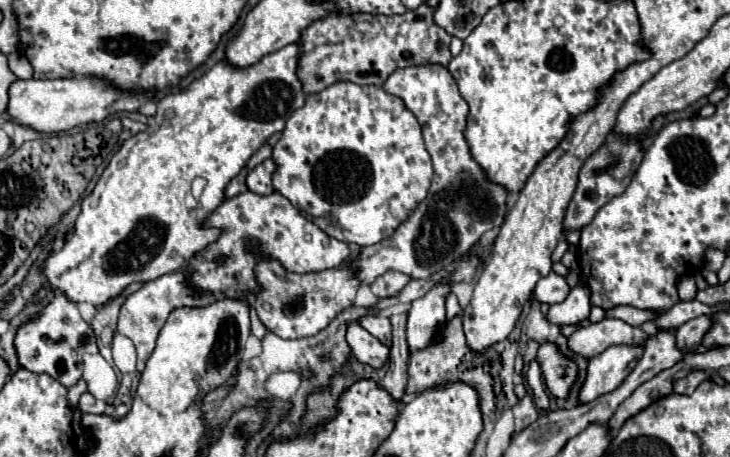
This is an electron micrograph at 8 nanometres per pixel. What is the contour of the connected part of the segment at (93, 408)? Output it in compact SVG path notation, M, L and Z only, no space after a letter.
M83 393L81 395L81 401L79 401L79 411L81 413L95 413L95 415L103 415L105 413L105 401L99 401L95 399L93 395L89 393Z

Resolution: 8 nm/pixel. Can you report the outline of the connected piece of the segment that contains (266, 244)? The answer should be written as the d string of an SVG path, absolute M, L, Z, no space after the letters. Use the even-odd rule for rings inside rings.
M241 193L237 197L227 199L215 213L207 219L209 227L223 229L219 241L205 247L201 253L203 259L197 255L187 263L193 271L191 283L197 289L205 291L219 291L227 297L235 297L241 293L257 293L257 281L253 277L253 267L257 259L247 251L247 241L259 245L259 253L265 253L273 259L279 259L287 271L293 273L309 273L309 271L323 271L329 267L341 265L347 257L351 247L335 237L329 237L321 231L313 221L309 221L297 207L291 205L281 193L273 195L257 195L257 193ZM227 255L223 263L217 263L217 257Z

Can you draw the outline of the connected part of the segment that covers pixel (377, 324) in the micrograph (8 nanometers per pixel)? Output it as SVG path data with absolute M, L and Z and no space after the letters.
M365 315L359 319L361 327L365 327L373 337L381 339L381 343L389 345L391 343L391 321L387 317L379 315Z

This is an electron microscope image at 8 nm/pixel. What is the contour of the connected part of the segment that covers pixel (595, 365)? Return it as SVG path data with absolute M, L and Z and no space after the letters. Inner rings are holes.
M611 345L589 361L587 379L579 393L581 403L617 389L643 355L643 345Z

